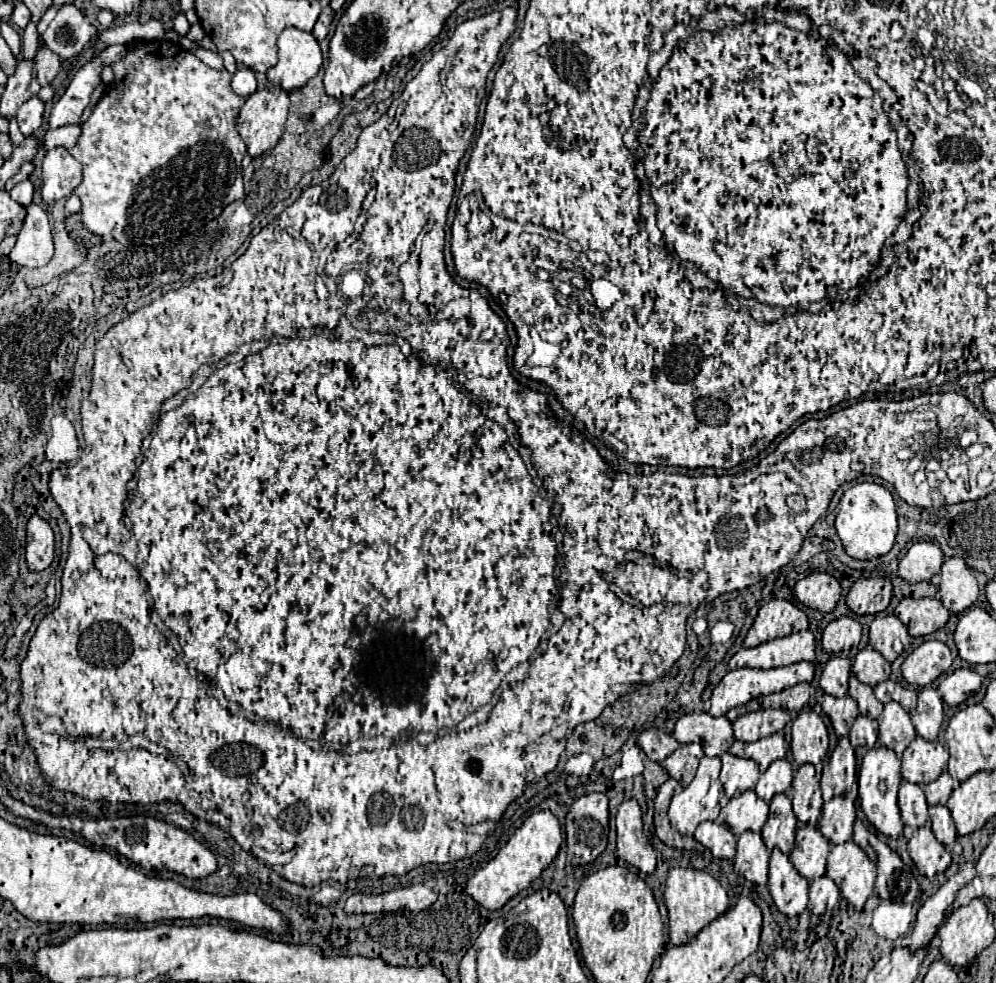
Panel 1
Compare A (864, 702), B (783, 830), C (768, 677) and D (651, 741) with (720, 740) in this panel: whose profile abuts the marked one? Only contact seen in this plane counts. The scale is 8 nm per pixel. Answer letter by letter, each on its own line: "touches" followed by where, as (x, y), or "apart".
A: apart
B: apart
C: touches (715, 716)
D: touches (675, 738)

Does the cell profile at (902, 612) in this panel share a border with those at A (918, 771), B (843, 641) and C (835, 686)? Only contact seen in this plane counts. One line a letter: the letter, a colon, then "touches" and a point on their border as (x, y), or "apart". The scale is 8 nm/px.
A: apart
B: apart
C: apart

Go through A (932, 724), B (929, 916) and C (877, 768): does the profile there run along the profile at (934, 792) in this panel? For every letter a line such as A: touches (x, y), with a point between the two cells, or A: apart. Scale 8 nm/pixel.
A: apart
B: apart
C: apart

